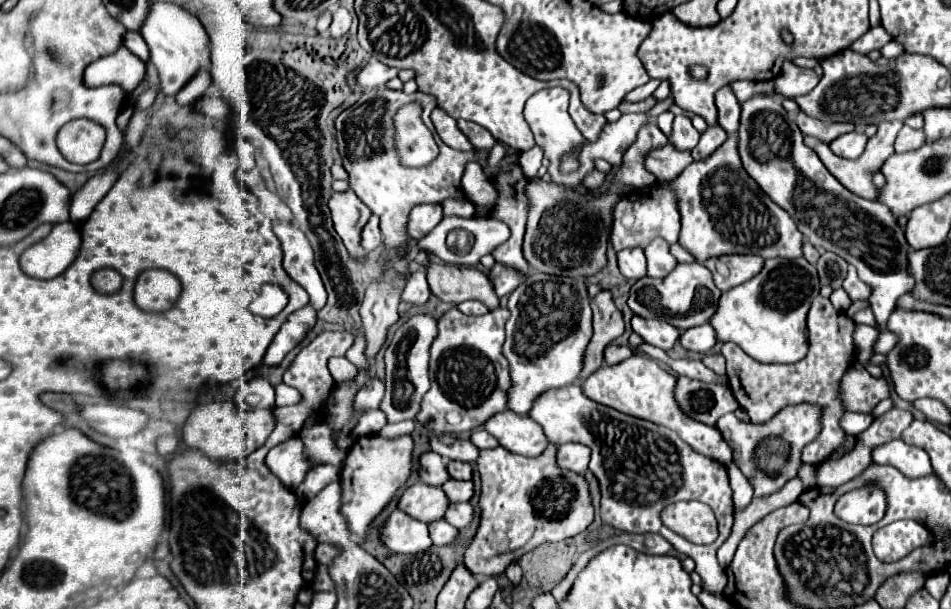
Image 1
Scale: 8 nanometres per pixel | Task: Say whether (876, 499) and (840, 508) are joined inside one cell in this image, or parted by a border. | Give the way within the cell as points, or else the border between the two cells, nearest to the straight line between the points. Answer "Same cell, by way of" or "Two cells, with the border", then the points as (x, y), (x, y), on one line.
Same cell, by way of (840, 513)

